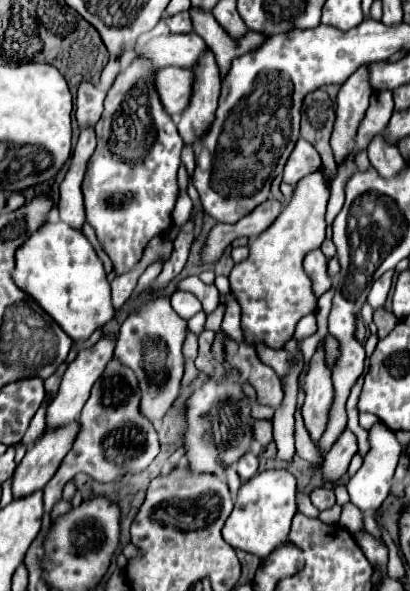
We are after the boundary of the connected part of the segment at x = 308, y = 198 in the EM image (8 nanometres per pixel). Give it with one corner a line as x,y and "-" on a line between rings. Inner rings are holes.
315,171
301,179
295,187
293,199
283,209
283,213
275,219
275,223
263,231
257,239
249,243
249,257
241,263
235,263
235,267
229,273
229,285
231,295
241,305
241,329
243,329
243,343
257,347
259,343
271,347
271,349
283,349
285,343
293,337
297,321
307,315
315,313
317,299
311,291
311,279
303,271
303,259
309,251
317,249
325,241
325,207
329,201
329,183
325,183
323,171

